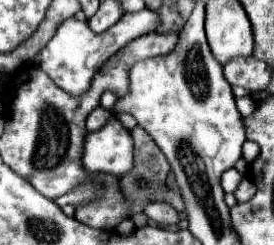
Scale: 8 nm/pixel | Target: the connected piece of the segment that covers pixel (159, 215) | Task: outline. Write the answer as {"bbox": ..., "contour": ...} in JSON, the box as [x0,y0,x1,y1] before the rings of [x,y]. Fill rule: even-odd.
{"bbox":[144,202,180,225],"contour":[[[166,202],[149,203],[144,211],[158,224],[176,225],[180,221],[178,211]]]}

